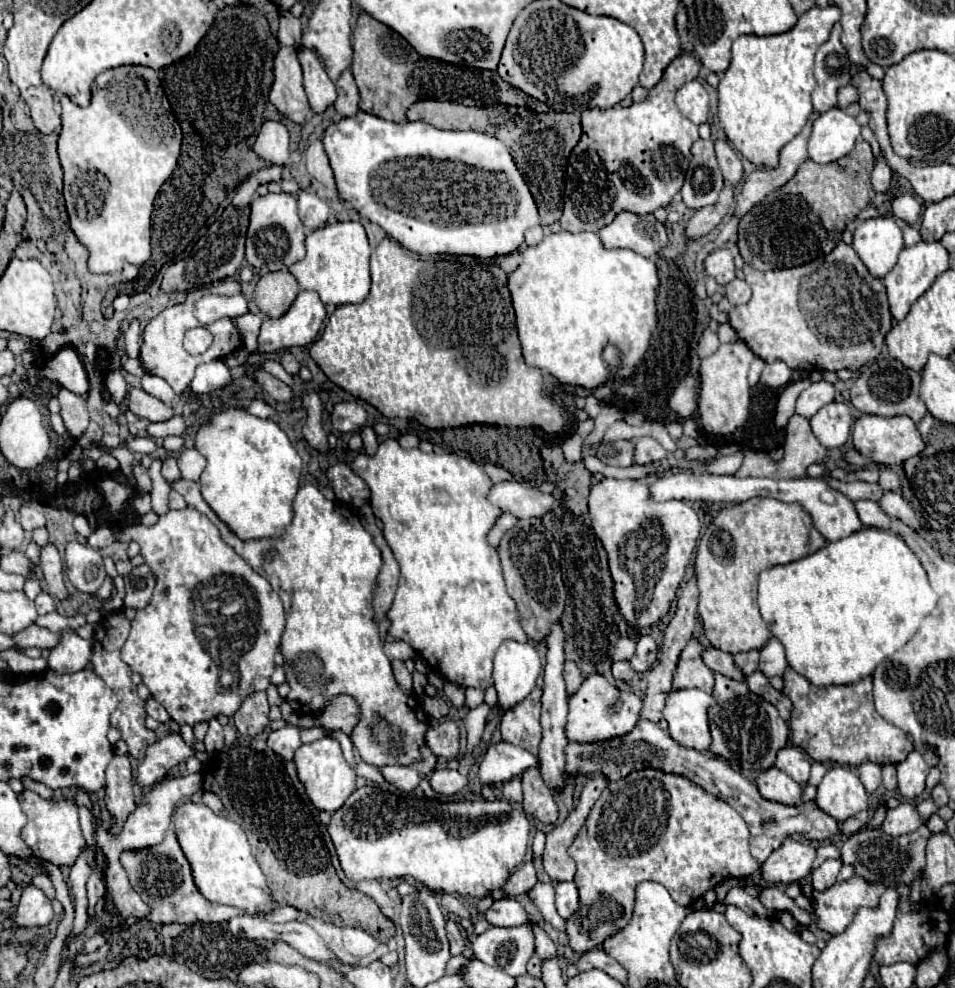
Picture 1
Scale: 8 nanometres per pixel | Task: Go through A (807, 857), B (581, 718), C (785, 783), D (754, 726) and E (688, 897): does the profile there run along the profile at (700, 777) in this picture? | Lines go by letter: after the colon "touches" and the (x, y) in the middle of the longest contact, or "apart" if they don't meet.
A: touches (774, 850)
B: touches (606, 740)
C: touches (774, 800)
D: touches (719, 757)
E: touches (706, 792)

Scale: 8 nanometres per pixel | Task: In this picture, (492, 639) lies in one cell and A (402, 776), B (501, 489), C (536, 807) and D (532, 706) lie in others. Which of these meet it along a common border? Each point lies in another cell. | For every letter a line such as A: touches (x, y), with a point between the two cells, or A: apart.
A: apart
B: touches (491, 502)
C: apart
D: apart

